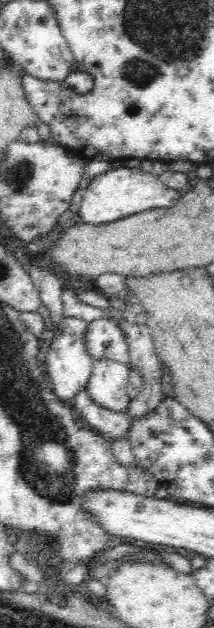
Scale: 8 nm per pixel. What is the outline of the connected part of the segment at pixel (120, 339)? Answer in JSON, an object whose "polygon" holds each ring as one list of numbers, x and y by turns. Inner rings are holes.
{"polygon":[[104,318,91,321,87,325,87,335,85,335,87,352,94,360,107,358,123,363,130,371,134,365,131,364,128,356,128,347,125,343,122,331,109,319]]}

